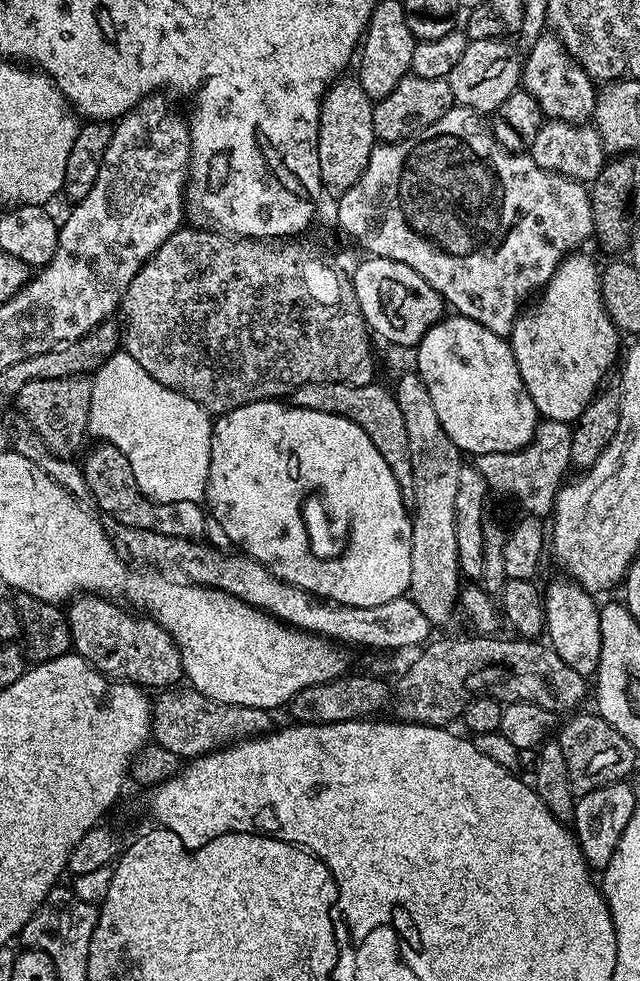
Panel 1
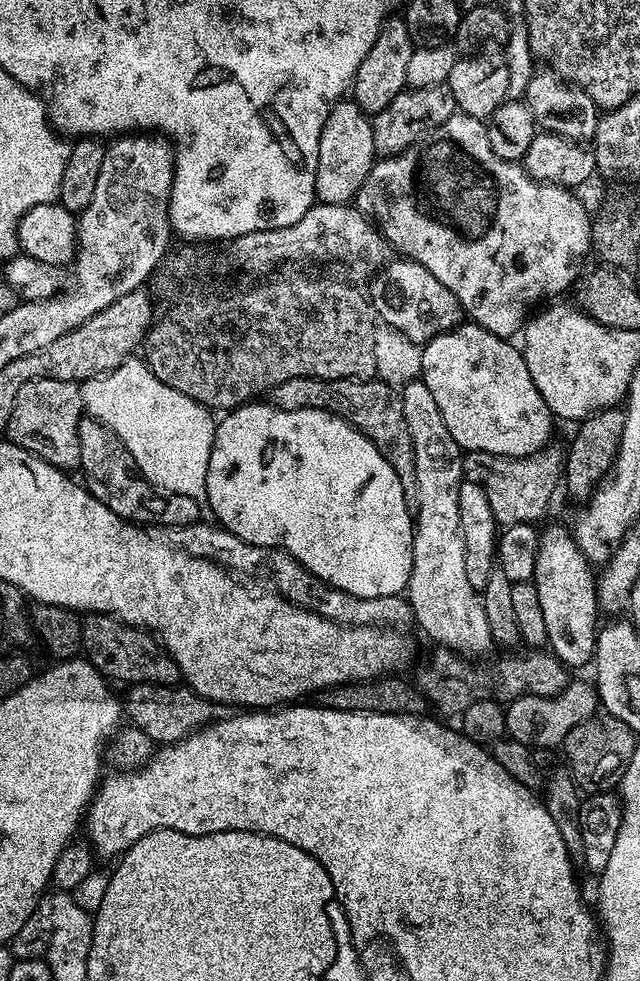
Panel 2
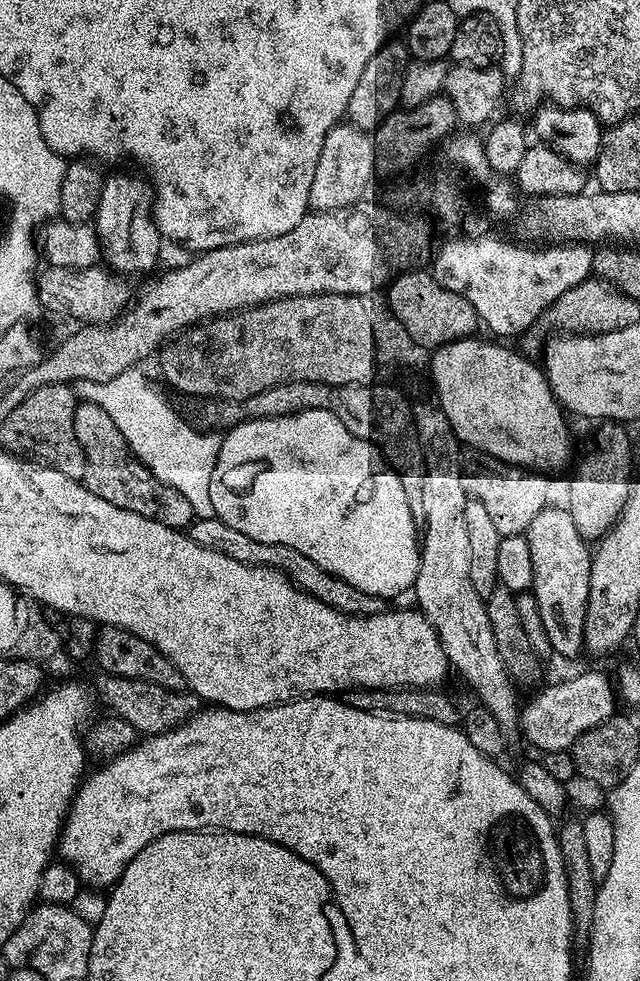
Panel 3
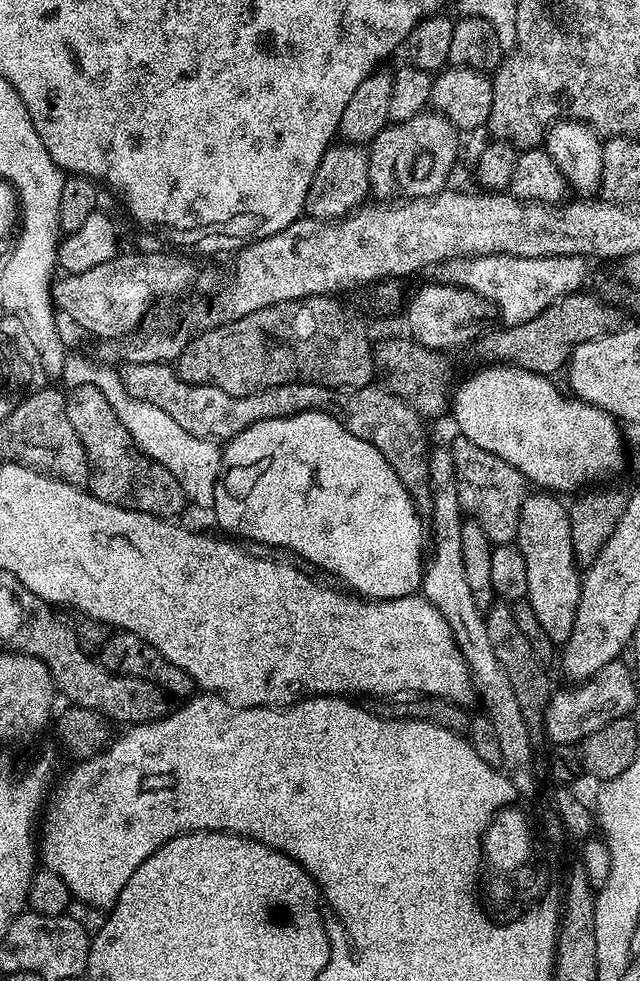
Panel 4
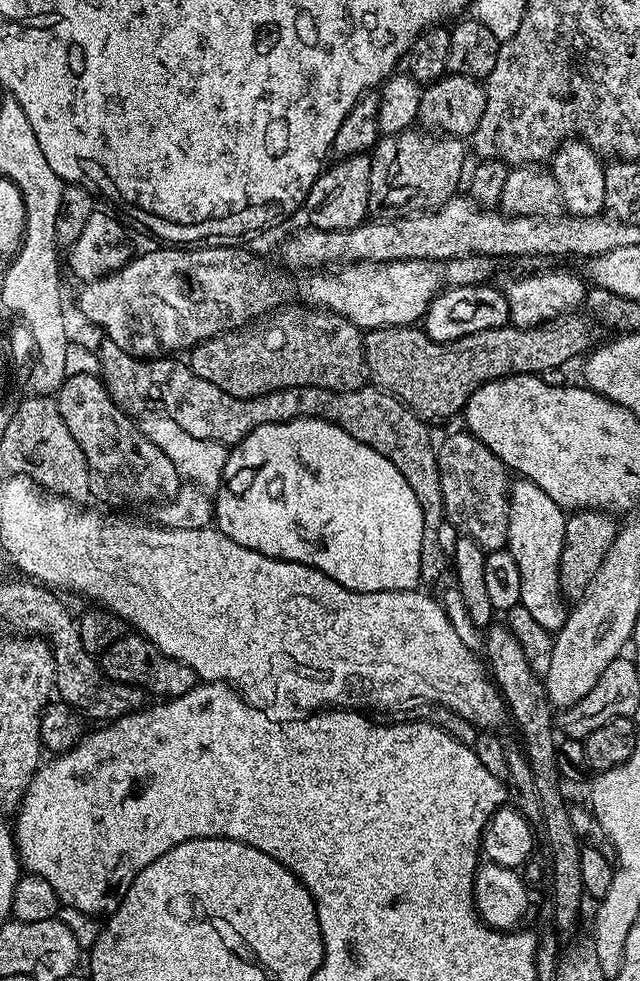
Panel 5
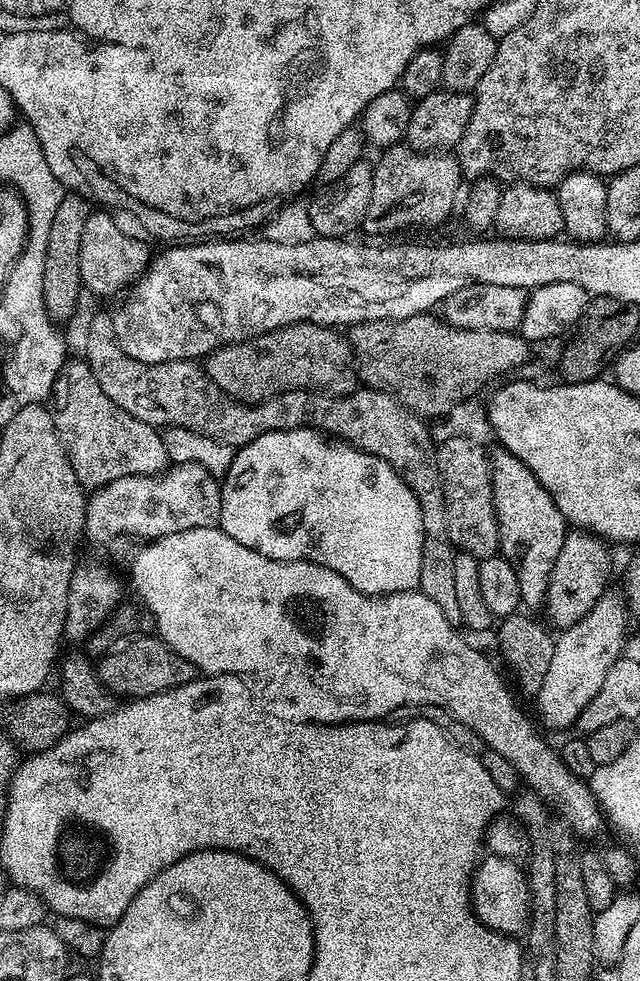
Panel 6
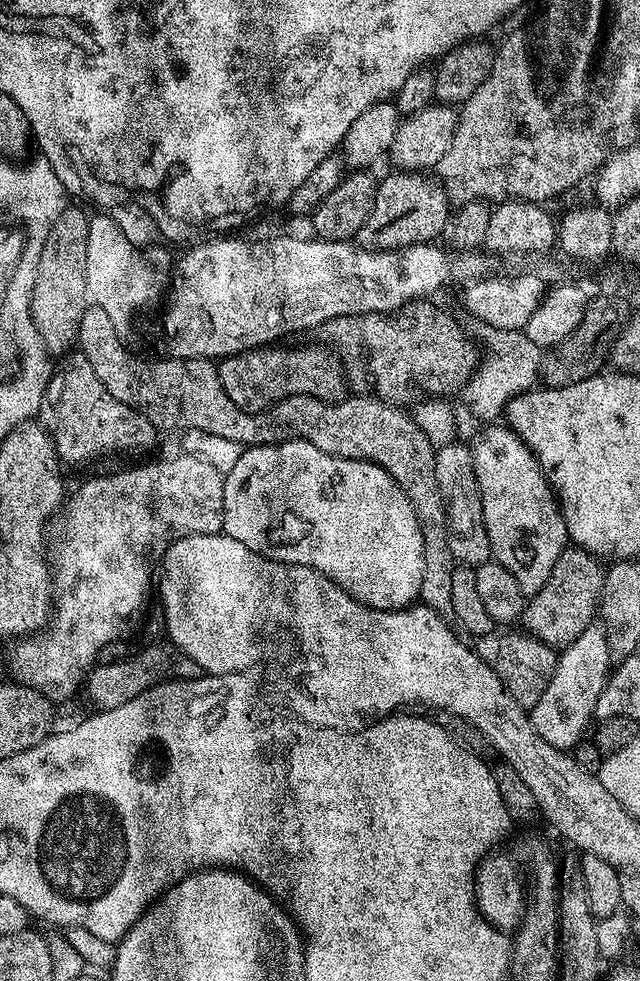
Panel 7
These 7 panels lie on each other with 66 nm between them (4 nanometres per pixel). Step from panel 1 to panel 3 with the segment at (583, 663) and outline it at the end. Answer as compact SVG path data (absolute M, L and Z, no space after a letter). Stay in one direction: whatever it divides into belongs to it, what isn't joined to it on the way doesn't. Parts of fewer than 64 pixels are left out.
M564 506L541 510L534 522L530 522L526 535L530 542L530 559L534 562L534 582L530 591L538 602L538 614L542 614L542 626L546 626L546 638L550 638L553 653L557 657L583 653L593 549L589 541L578 534L578 526L574 526L574 518L570 518Z

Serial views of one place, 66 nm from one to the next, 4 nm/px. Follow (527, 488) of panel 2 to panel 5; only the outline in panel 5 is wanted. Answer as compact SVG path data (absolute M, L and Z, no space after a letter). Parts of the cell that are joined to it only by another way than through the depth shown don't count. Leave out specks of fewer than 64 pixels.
M467 430L452 432L444 441L439 441L436 461L444 495L444 519L453 524L459 535L474 538L485 552L496 552L508 543L508 493L510 491L510 472L492 451L477 436Z

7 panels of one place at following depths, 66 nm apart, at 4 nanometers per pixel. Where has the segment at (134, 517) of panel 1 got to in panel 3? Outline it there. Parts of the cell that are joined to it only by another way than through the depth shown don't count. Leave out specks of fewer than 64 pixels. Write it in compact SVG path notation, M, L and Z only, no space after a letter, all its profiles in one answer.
M77 403L73 422L74 432L88 460L86 483L90 491L98 494L98 498L106 498L106 502L114 502L114 506L122 510L130 510L134 514L162 522L162 526L184 530L188 523L188 527L193 523L194 513L190 502L186 502L186 498L182 498L176 488L162 490L151 470L137 456L132 455L126 438L122 438L118 426L114 426L110 414L106 414L102 406Z

